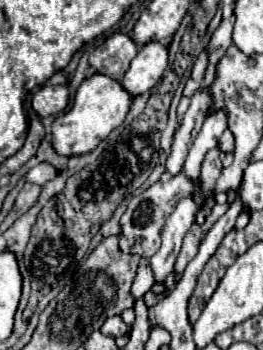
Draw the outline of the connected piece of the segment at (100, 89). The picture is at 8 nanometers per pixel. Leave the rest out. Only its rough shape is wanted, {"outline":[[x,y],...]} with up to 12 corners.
{"outline":[[94,73],[52,123],[66,157],[92,151],[124,123],[132,99]]}

